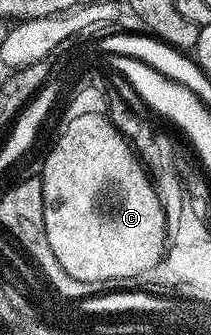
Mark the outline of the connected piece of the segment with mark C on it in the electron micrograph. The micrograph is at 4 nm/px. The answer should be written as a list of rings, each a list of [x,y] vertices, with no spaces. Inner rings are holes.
[[[96,112],[75,113],[75,118],[61,127],[46,154],[44,164],[44,228],[60,268],[76,280],[112,280],[139,276],[162,260],[167,247],[160,241],[164,211],[149,174],[112,123],[102,122]]]

